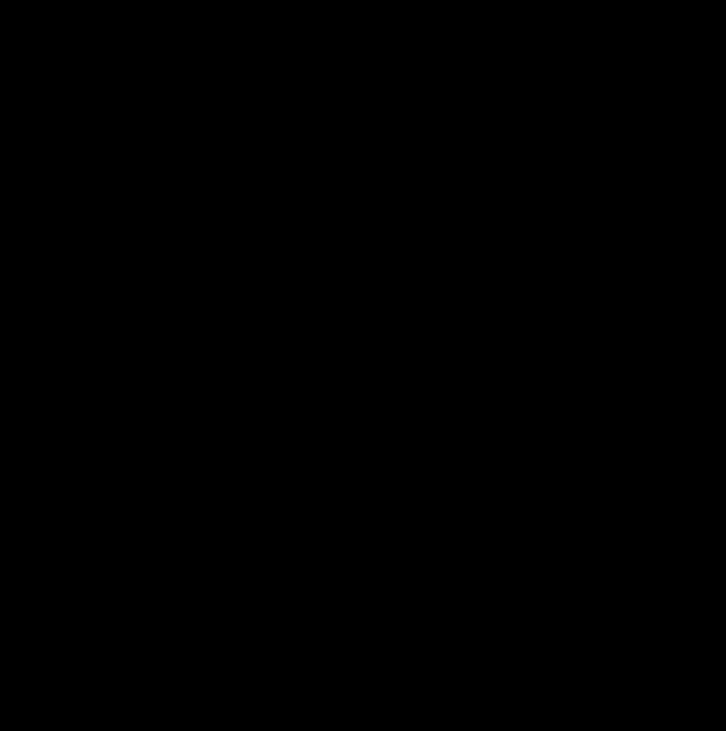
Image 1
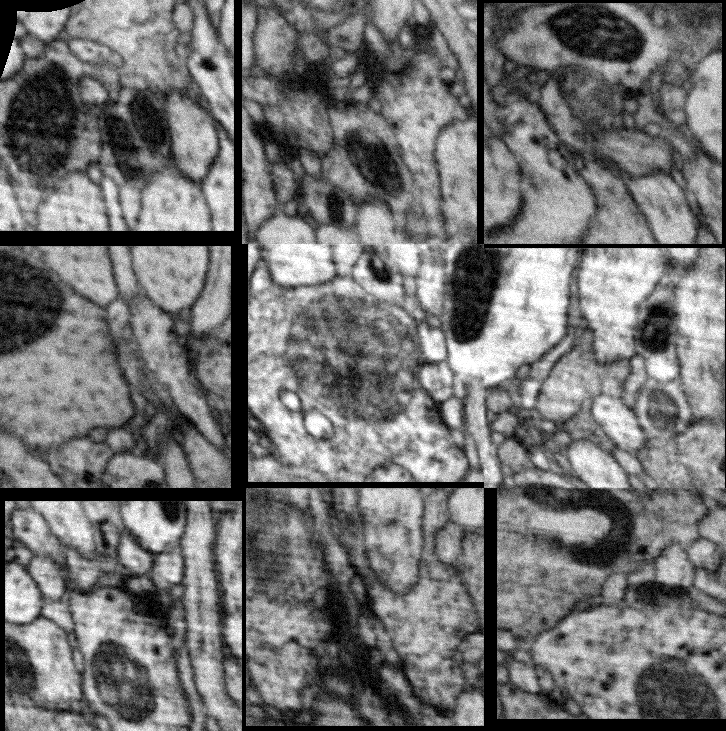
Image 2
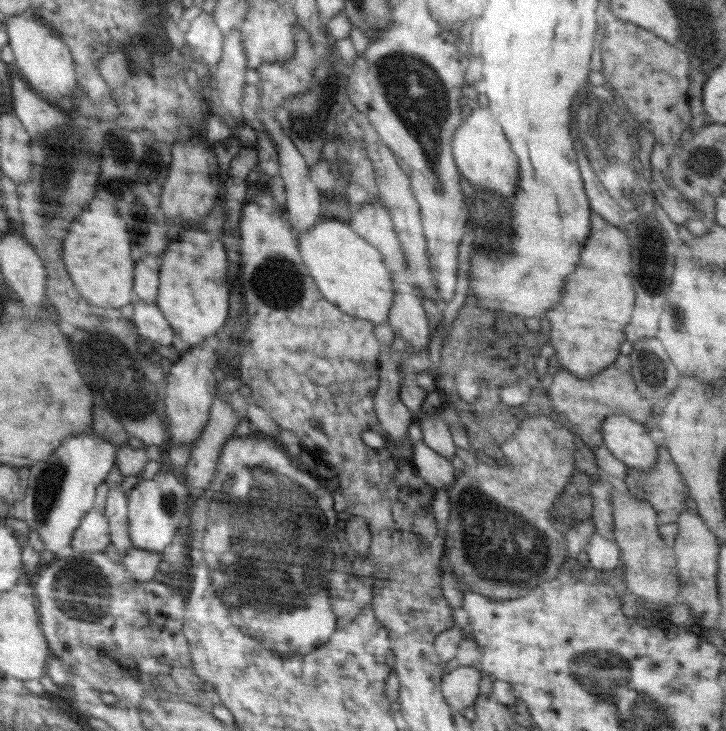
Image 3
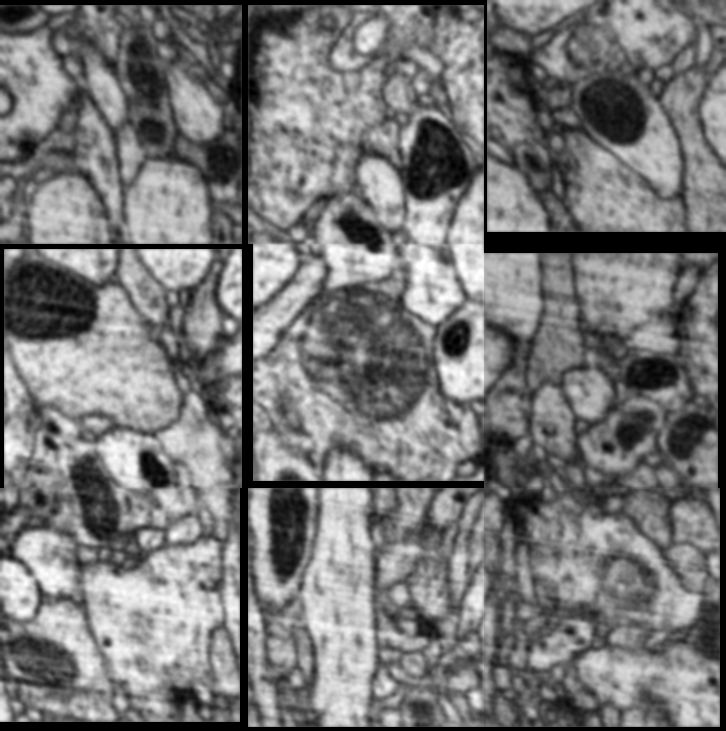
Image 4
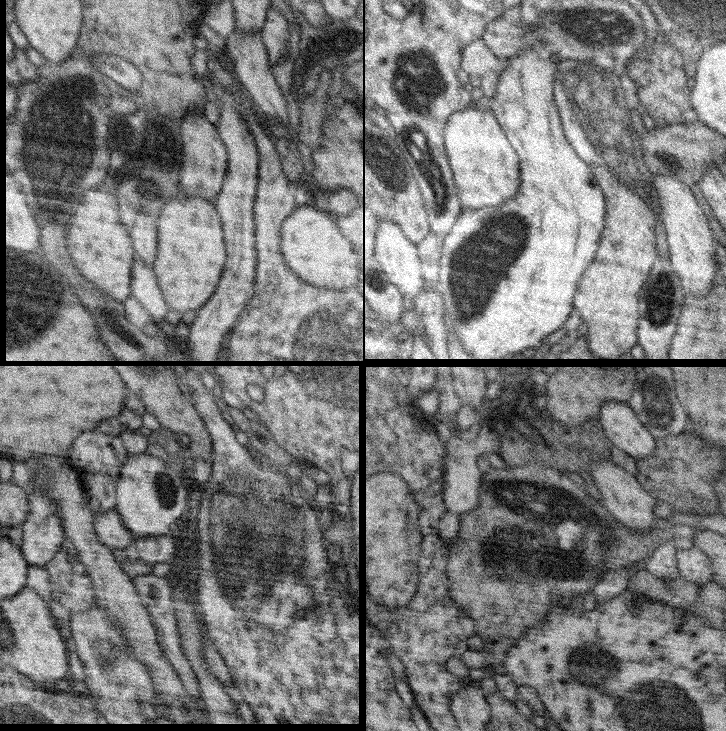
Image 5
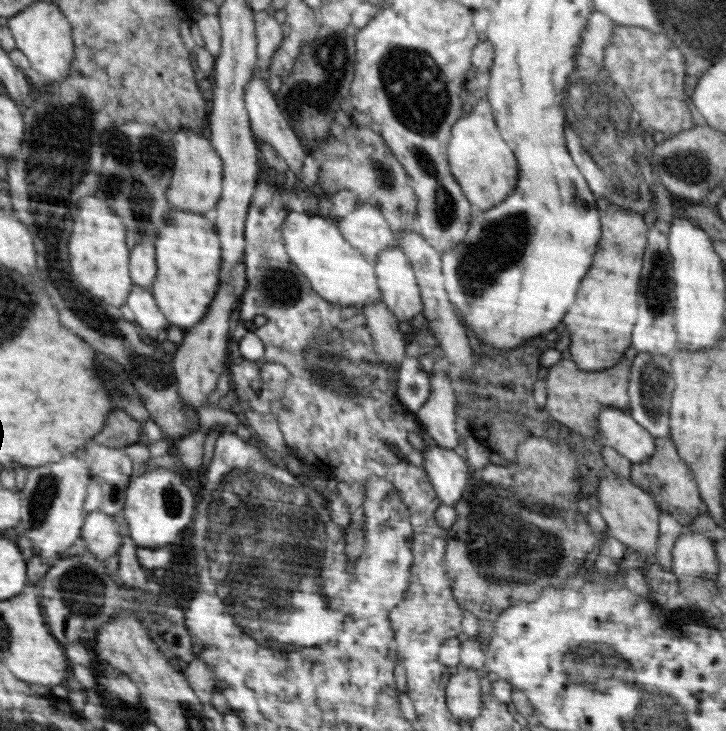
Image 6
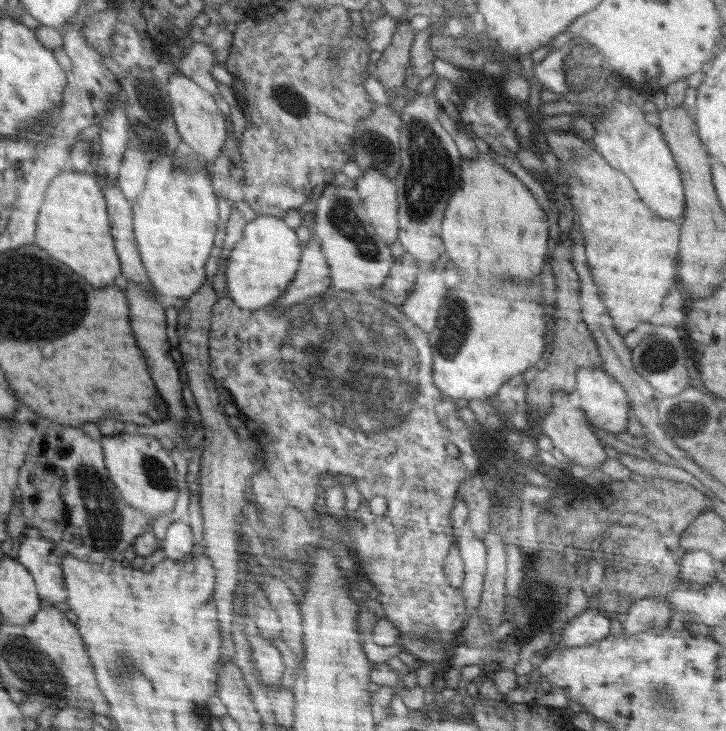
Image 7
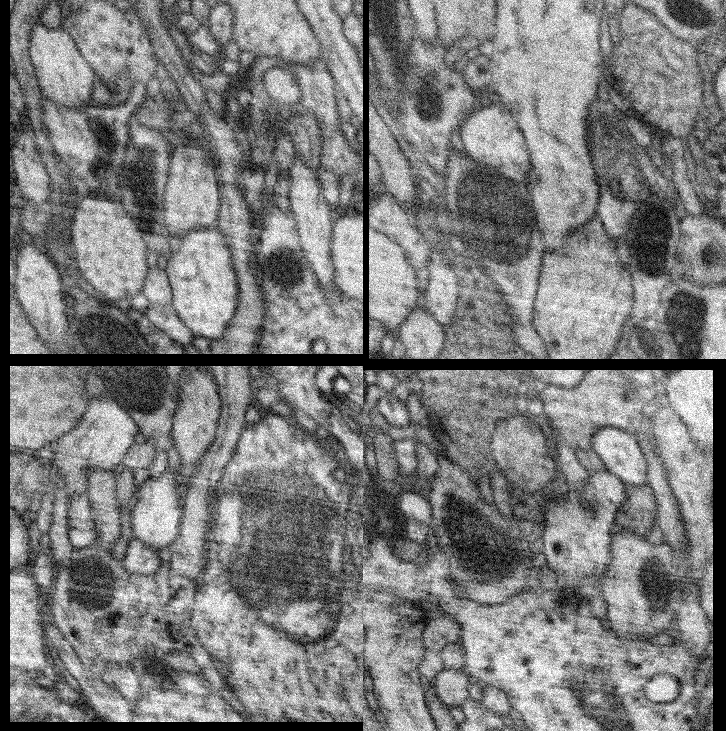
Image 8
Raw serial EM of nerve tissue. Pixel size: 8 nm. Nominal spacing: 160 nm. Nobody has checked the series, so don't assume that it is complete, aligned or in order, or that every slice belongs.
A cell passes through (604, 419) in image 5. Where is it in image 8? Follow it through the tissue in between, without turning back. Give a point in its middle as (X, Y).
(621, 456)

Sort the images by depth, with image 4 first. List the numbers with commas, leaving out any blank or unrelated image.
4, 7, 2, 5, 6, 3, 8

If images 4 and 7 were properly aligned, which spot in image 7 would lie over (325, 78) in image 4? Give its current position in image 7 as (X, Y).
(320, 74)

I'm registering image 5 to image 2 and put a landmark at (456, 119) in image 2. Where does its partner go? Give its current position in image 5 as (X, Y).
(465, 112)

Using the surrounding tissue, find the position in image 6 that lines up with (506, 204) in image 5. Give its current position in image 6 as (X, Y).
(504, 211)

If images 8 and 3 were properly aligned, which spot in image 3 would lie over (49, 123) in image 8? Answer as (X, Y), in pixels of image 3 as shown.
(40, 135)

